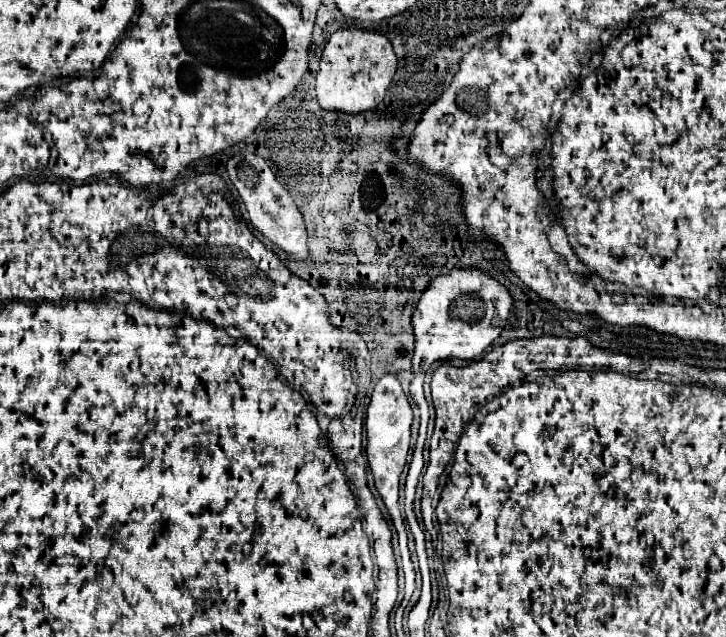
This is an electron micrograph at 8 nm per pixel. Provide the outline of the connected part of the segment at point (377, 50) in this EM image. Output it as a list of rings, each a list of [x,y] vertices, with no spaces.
[[[339,29],[335,31],[321,55],[321,65],[317,71],[317,99],[325,111],[359,115],[373,111],[385,97],[391,79],[397,71],[397,57],[393,53],[391,41],[375,31],[365,29]]]

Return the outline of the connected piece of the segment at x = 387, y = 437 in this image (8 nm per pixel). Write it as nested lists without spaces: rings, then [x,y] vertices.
[[[385,375],[377,381],[373,393],[371,393],[371,401],[367,407],[367,435],[369,435],[369,443],[367,443],[367,457],[369,457],[369,467],[371,473],[375,477],[375,487],[379,491],[379,495],[385,501],[385,507],[391,515],[393,527],[399,535],[399,549],[401,549],[401,561],[403,561],[403,571],[413,571],[411,559],[409,559],[409,549],[407,549],[407,533],[405,533],[405,525],[403,525],[403,517],[399,511],[399,477],[401,471],[405,467],[407,461],[407,453],[409,453],[409,443],[411,443],[411,423],[413,423],[413,411],[409,405],[409,399],[405,395],[405,391],[401,389],[399,381],[395,375]]]

